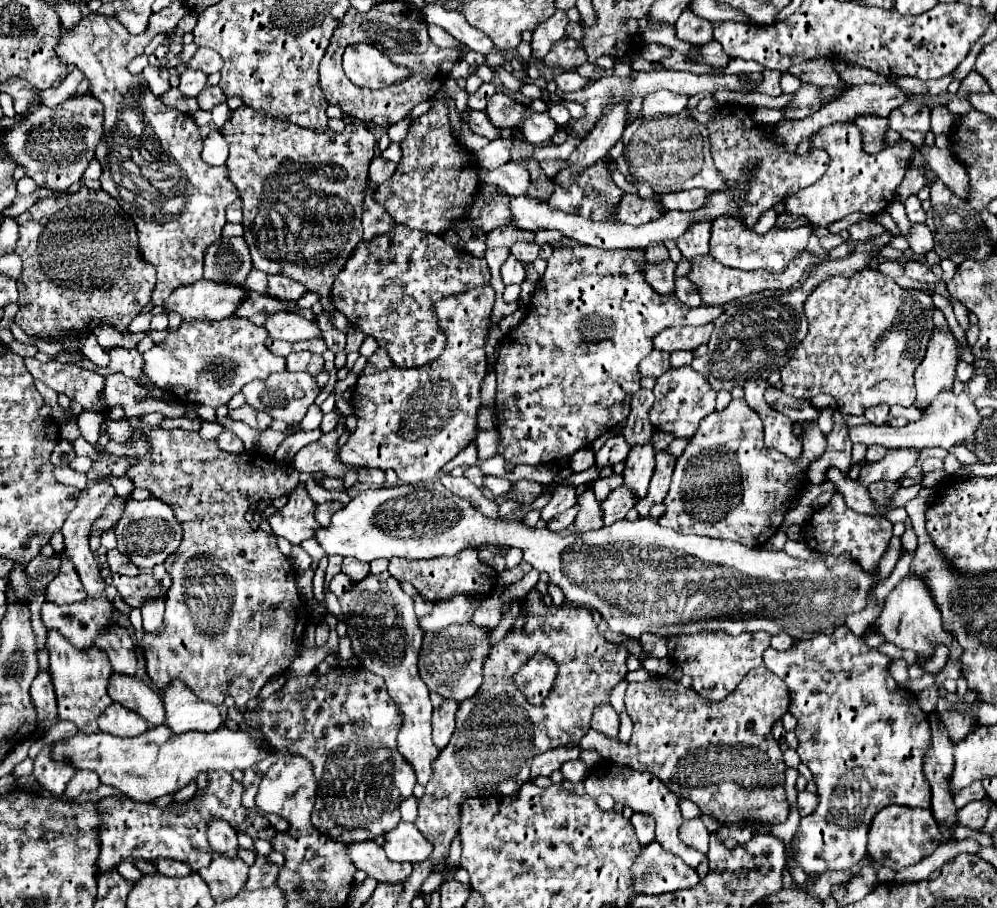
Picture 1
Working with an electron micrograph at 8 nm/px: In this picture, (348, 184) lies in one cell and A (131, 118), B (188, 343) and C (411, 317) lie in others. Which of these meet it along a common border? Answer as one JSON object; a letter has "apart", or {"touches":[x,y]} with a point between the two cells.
{"A":{"touches":[232,181]},"B":"apart","C":{"touches":[340,271]}}

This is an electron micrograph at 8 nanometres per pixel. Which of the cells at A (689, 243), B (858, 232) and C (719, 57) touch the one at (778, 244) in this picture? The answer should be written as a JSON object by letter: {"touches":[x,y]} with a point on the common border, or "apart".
{"A":{"touches":[709,238]},"B":"apart","C":"apart"}

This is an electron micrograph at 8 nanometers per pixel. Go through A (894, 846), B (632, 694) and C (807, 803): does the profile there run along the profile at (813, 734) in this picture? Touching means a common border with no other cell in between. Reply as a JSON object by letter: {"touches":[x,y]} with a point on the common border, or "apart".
{"A":{"touches":[887,806]},"B":{"touches":[782,680]},"C":{"touches":[815,808]}}

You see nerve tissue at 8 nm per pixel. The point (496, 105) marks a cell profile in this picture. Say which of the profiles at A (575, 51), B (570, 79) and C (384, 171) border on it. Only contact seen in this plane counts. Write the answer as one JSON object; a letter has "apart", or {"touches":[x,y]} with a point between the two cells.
{"A":"apart","B":"apart","C":"apart"}

